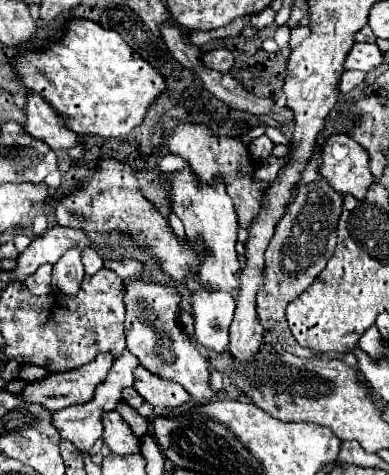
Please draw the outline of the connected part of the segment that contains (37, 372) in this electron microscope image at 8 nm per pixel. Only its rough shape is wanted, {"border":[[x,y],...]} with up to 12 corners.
{"border":[[24,365],[16,378],[34,381],[49,372],[35,365]]}

